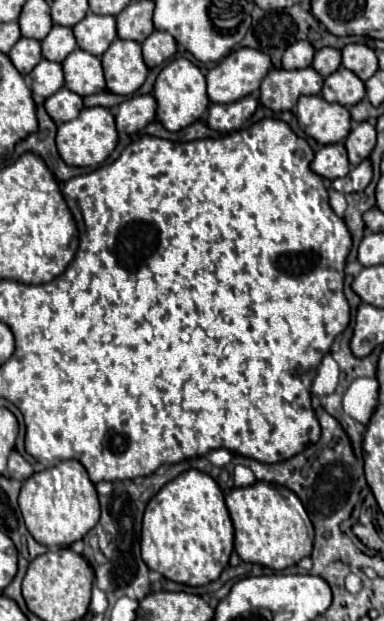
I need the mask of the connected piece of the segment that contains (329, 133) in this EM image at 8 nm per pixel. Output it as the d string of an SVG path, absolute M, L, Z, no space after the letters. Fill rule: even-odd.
M302 96L296 104L300 128L320 144L336 144L350 134L352 120L348 108L330 104L322 96Z

